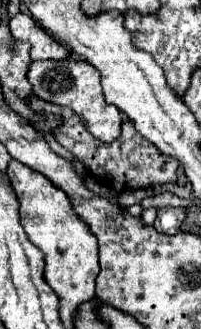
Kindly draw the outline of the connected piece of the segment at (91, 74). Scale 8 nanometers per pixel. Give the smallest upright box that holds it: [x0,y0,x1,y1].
[28,59,122,143]

